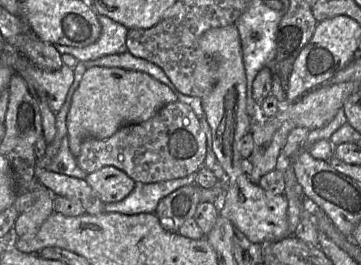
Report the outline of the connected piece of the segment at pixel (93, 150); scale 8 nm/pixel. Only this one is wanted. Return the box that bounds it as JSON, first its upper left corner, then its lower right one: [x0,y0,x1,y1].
[76,100,207,183]

